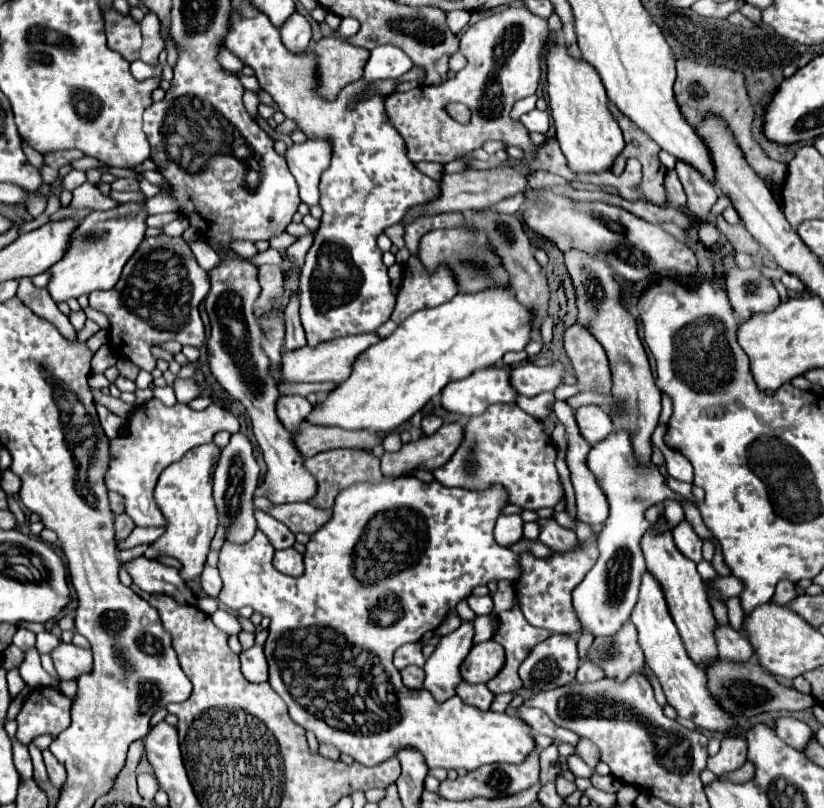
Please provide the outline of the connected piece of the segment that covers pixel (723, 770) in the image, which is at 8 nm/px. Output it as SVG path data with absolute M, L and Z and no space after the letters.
M727 735L721 741L721 751L715 757L709 757L707 769L721 777L743 767L745 761L747 761L747 741L741 735Z

